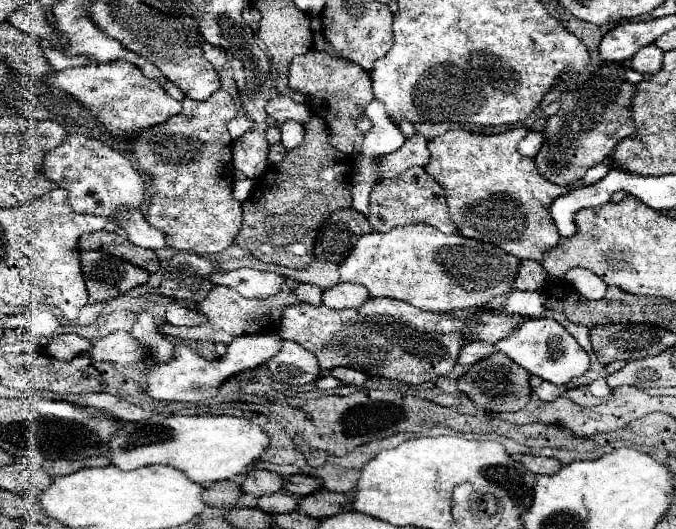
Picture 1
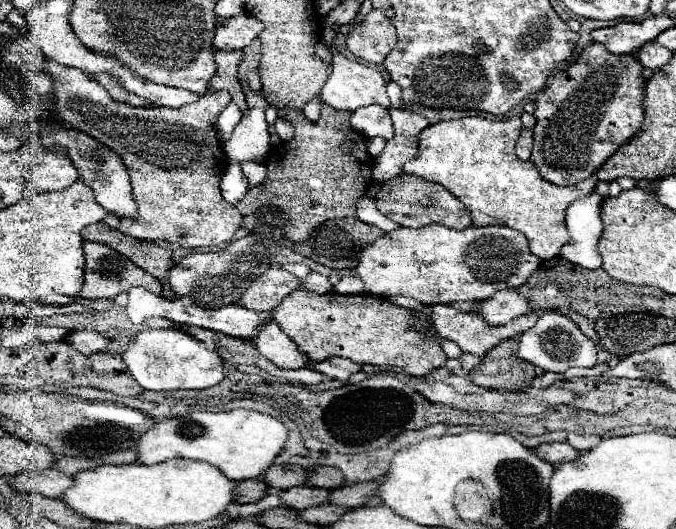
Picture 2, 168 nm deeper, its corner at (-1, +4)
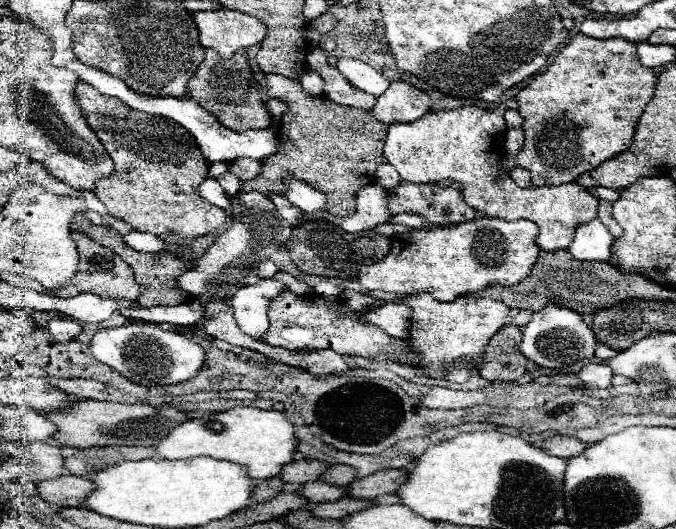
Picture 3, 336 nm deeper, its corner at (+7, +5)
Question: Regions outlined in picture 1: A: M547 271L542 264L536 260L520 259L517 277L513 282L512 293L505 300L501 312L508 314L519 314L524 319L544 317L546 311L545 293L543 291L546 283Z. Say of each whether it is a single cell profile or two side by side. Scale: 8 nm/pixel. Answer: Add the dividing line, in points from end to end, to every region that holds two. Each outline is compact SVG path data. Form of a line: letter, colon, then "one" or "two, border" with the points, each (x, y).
A: two, border (512, 289), (527, 290), (542, 290)

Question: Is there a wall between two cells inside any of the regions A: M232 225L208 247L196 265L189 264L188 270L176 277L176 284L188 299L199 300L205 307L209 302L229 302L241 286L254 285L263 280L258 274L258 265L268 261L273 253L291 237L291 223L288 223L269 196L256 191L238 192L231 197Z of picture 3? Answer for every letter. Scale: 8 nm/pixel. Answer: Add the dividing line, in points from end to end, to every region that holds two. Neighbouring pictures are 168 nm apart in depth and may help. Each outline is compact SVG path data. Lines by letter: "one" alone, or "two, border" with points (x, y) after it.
A: one

